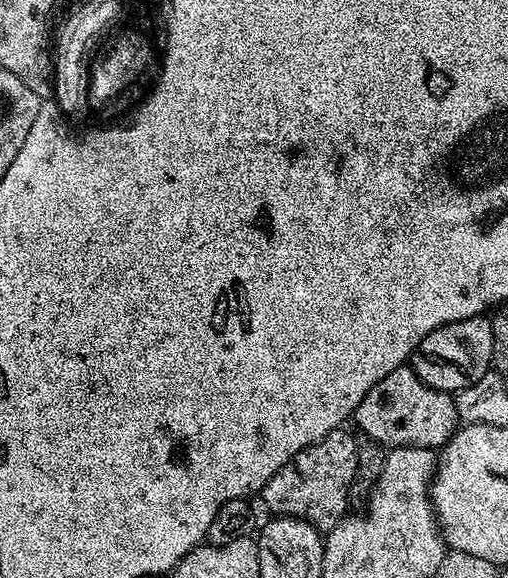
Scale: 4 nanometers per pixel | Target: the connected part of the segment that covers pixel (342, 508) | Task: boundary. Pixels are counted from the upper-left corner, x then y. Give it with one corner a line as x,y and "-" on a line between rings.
338,429
327,433
327,437
315,445
295,453
295,457
291,457
283,469
272,475
259,492
259,499
265,502
269,513
302,519
322,533
327,533
345,518
351,506
349,490
357,476
358,444
358,440
352,439
347,432

